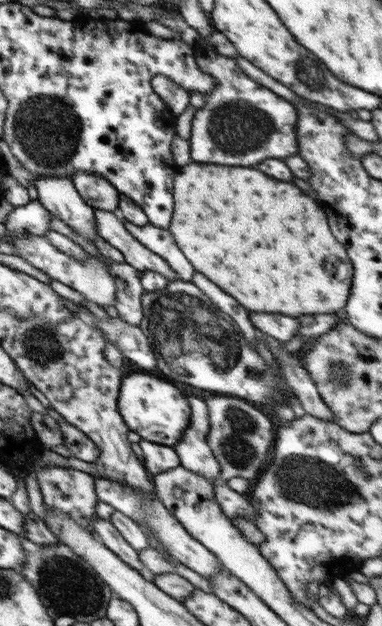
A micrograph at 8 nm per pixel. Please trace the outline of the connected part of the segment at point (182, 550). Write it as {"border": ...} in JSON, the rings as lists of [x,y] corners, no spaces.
{"border":[[[102,477],[97,478],[96,489],[102,501],[110,504],[116,510],[123,511],[125,515],[132,517],[139,524],[147,524],[153,530],[153,533],[158,535],[160,543],[166,549],[170,549],[170,553],[174,555],[174,558],[180,560],[183,564],[191,567],[194,571],[198,571],[200,575],[204,575],[208,579],[212,579],[218,572],[222,572],[224,566],[220,558],[198,538],[194,537],[190,531],[187,531],[187,528],[162,502],[157,491],[150,496],[142,488],[136,488],[136,486],[128,484],[128,482]]]}

